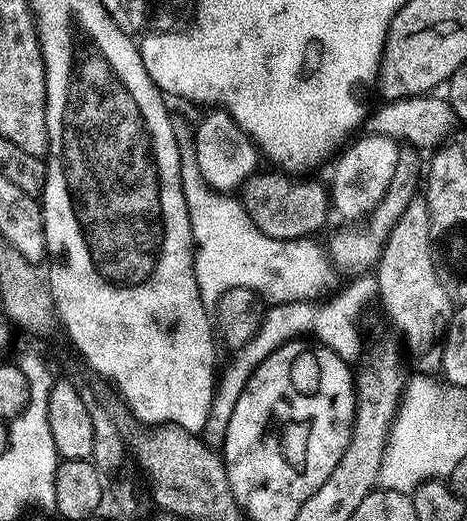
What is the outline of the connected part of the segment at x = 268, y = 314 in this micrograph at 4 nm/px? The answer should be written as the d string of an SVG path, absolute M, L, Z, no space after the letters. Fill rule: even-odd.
M360 276L352 286L339 289L333 296L325 300L312 302L275 302L265 311L260 328L248 344L237 347L230 358L230 363L221 367L216 378L216 389L210 415L206 421L204 441L207 446L221 447L224 436L228 432L228 420L232 420L232 412L236 409L236 400L240 400L240 392L248 384L248 380L285 342L295 342L313 336L322 345L327 346L336 356L353 363L354 357L362 350L362 334L358 331L358 321L362 318L362 309L366 301L378 292L378 280L374 276Z

